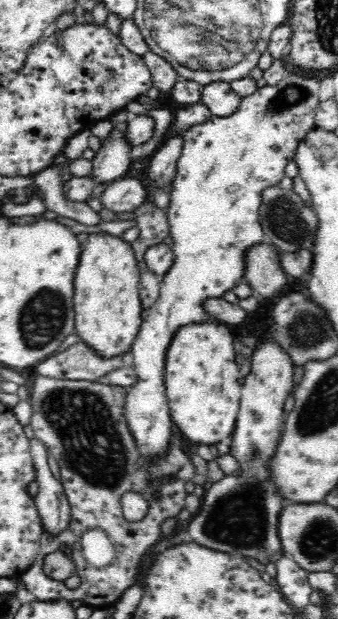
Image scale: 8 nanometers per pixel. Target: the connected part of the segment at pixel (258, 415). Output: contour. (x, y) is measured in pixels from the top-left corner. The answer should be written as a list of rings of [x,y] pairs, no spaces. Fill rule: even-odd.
[[[271,338],[259,340],[253,352],[252,360],[245,370],[245,380],[242,383],[240,406],[235,420],[234,430],[230,436],[230,456],[238,463],[240,470],[236,474],[226,474],[222,480],[216,480],[201,497],[198,511],[182,526],[188,531],[192,540],[206,546],[246,558],[254,558],[265,565],[276,564],[286,555],[279,535],[279,523],[282,512],[286,508],[286,498],[271,474],[270,466],[279,452],[284,432],[285,416],[284,404],[296,388],[292,373],[294,365],[284,354],[284,351]]]

